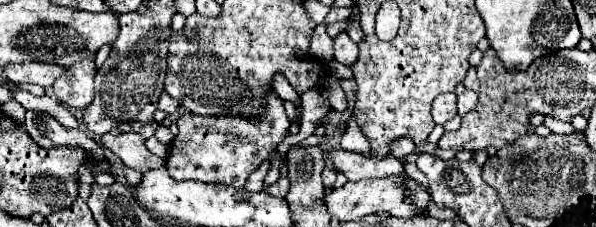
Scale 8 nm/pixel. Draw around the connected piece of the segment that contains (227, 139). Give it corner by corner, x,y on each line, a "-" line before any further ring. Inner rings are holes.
271,93
267,97
267,115
261,121
241,117
203,117
185,113
177,119
179,133
171,143
167,157
167,171
173,179
195,179
203,183
223,183
241,189
247,177
277,149
277,145
289,135
289,119
283,109
283,101

